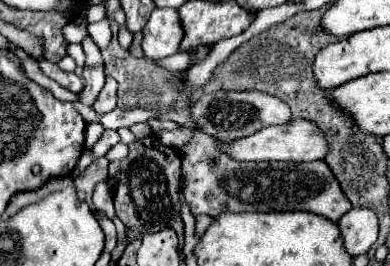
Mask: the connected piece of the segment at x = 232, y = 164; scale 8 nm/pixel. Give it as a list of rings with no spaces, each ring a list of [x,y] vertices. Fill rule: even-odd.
[[[197,133],[195,139],[183,147],[181,151],[183,159],[183,197],[189,205],[189,209],[195,215],[211,215],[215,217],[217,213],[229,211],[309,211],[321,217],[327,217],[329,221],[337,223],[343,213],[351,209],[351,203],[343,195],[337,179],[329,171],[325,161],[313,161],[313,163],[239,163],[229,159],[217,149],[217,143],[213,137],[205,133]]]

